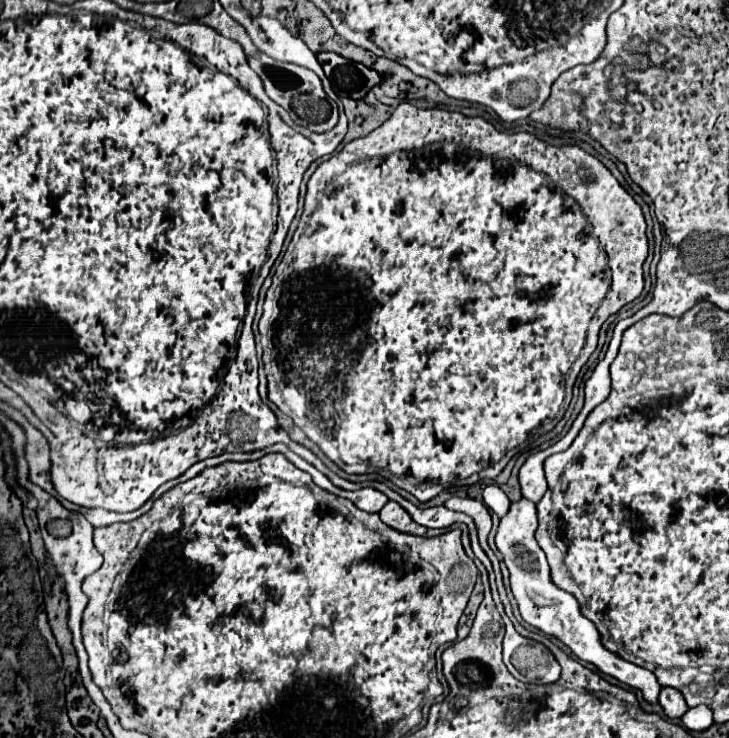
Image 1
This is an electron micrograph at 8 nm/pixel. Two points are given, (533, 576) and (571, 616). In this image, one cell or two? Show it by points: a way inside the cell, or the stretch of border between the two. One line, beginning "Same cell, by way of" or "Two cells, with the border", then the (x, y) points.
Same cell, by way of (568, 602)

